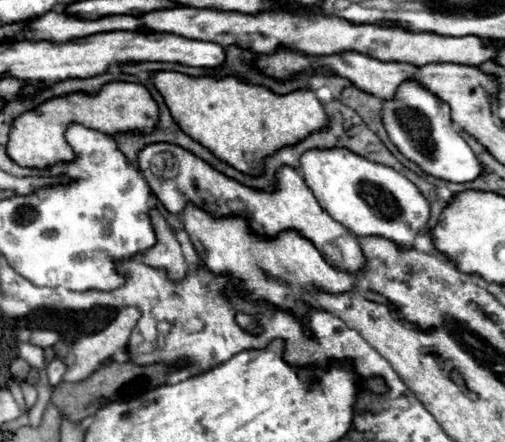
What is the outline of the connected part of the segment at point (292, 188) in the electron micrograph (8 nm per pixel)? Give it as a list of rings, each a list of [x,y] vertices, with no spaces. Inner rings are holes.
[[[147,144],[137,154],[137,164],[147,184],[151,186],[155,198],[171,214],[179,214],[191,200],[215,216],[239,214],[249,218],[251,230],[261,236],[275,236],[283,230],[297,230],[303,238],[311,240],[317,246],[317,250],[325,256],[325,260],[333,268],[345,272],[357,272],[365,262],[357,236],[353,236],[347,228],[343,228],[337,220],[333,220],[327,214],[327,210],[323,210],[317,204],[313,192],[303,182],[301,172],[291,166],[281,166],[275,172],[273,190],[257,190],[239,184],[237,180],[225,176],[223,172],[217,172],[211,164],[199,160],[193,152],[187,152],[185,148],[179,148],[175,144]],[[155,168],[161,168],[163,172],[155,172]]]

